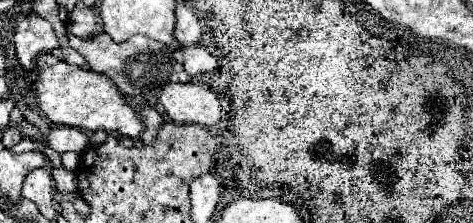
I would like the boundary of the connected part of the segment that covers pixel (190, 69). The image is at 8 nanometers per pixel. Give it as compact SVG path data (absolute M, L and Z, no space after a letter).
M190 46L190 48L178 48L180 64L190 76L200 76L206 72L214 72L218 68L216 56L212 56L206 48Z

